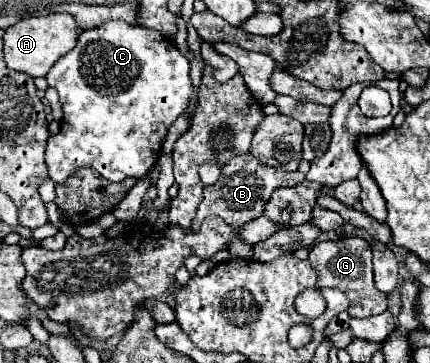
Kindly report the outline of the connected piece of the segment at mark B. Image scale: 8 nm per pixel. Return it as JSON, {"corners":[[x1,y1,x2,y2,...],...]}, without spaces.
{"corners":[[242,155,242,157,230,159,230,163,226,163,222,167,222,173,220,173,218,181,204,187,204,199,202,199,202,203,200,203,198,211,196,211,192,231,198,231,200,223,208,215,218,215,228,225,240,227,240,225,244,225,244,223,248,223,248,221,262,215,262,209,264,209,264,205,270,199,274,189,294,187,294,185,298,185,302,181,304,181,304,173,300,173,300,171,286,173,286,171,278,171,274,167,266,167,266,165,258,163,258,159,254,159,252,155]]}

